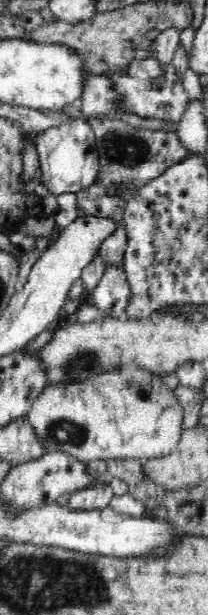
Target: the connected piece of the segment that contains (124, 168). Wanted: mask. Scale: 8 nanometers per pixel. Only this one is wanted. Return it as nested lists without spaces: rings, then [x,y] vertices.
[[[98,116],[88,118],[88,123],[96,136],[97,153],[100,154],[100,169],[94,182],[90,186],[80,188],[77,193],[77,207],[79,213],[86,213],[92,216],[106,216],[116,223],[116,231],[108,238],[103,239],[98,253],[106,265],[114,264],[115,267],[123,269],[125,248],[127,247],[127,235],[123,222],[124,205],[127,202],[127,195],[124,193],[115,194],[115,189],[123,187],[130,182],[133,190],[148,185],[152,179],[156,179],[172,163],[180,163],[188,150],[182,146],[182,140],[178,134],[172,132],[156,131],[153,129],[132,128],[132,125],[124,123],[112,116]]]

